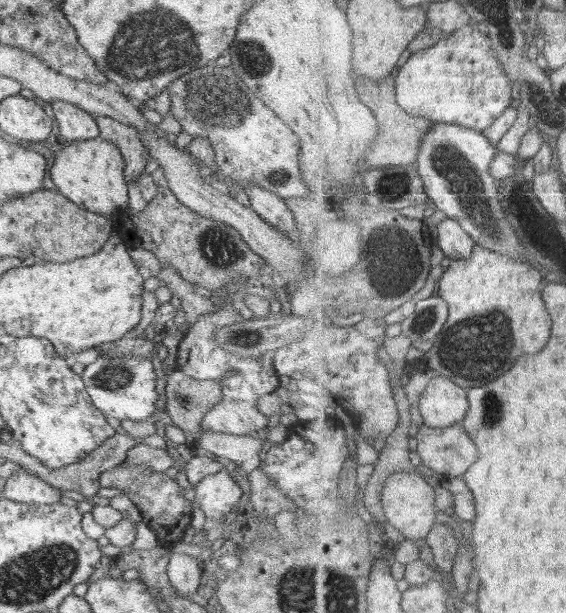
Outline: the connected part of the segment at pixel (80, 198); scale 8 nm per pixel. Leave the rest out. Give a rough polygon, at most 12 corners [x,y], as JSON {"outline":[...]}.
{"outline":[[99,138],[64,142],[51,180],[81,209],[126,210],[123,155]]}

